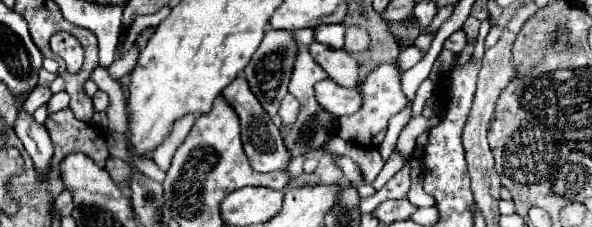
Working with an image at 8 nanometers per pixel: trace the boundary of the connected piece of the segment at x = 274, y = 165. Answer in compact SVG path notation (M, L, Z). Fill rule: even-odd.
M239 74L239 80L235 80L235 84L231 84L231 88L223 90L223 98L227 100L227 104L235 110L235 114L239 116L241 122L241 140L243 140L243 150L249 158L249 164L253 170L257 172L273 172L273 170L287 170L289 162L291 162L291 152L285 146L279 128L275 128L275 124L271 122L271 116L267 116L267 112L263 112L263 106L259 104L259 100L253 96L253 92L249 90L249 84L245 80L243 74Z

